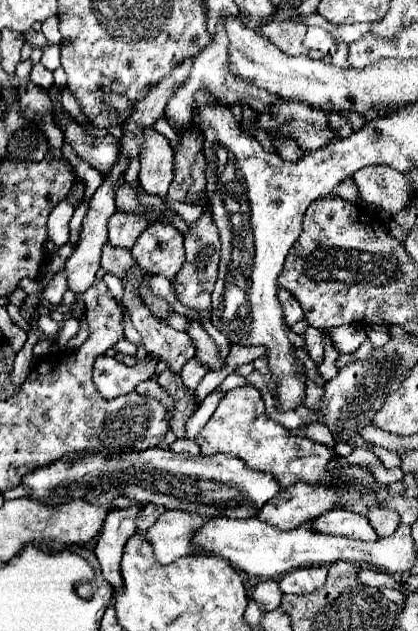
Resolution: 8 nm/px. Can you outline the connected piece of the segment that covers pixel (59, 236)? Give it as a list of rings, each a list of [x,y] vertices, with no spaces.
[[[70,195],[64,201],[60,201],[52,209],[52,213],[50,213],[50,219],[48,219],[48,237],[58,247],[68,243],[68,221],[72,219],[72,213],[74,213],[74,207],[70,203]]]

